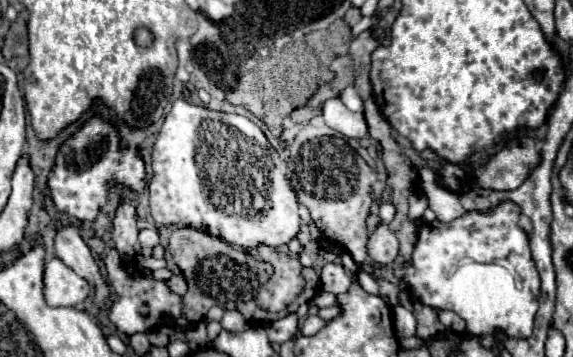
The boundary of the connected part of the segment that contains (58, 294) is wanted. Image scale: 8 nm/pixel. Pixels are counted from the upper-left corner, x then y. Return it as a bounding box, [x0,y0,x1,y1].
[44,258,92,306]

